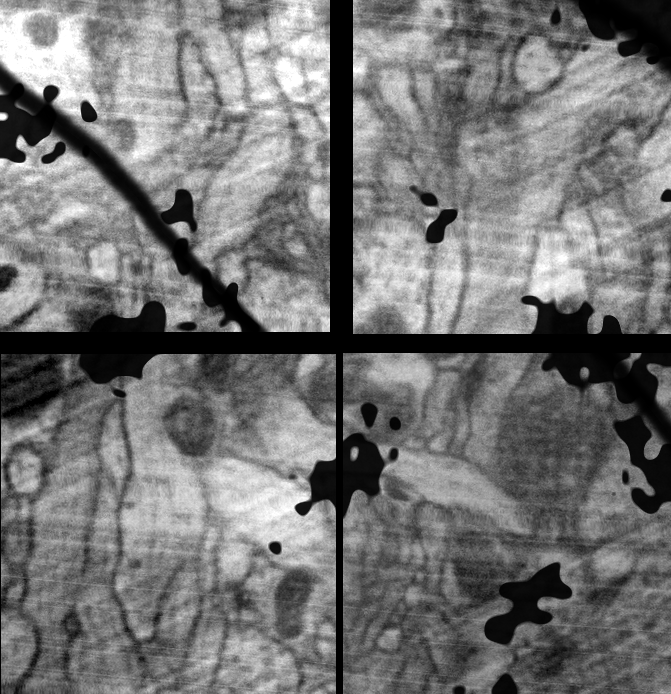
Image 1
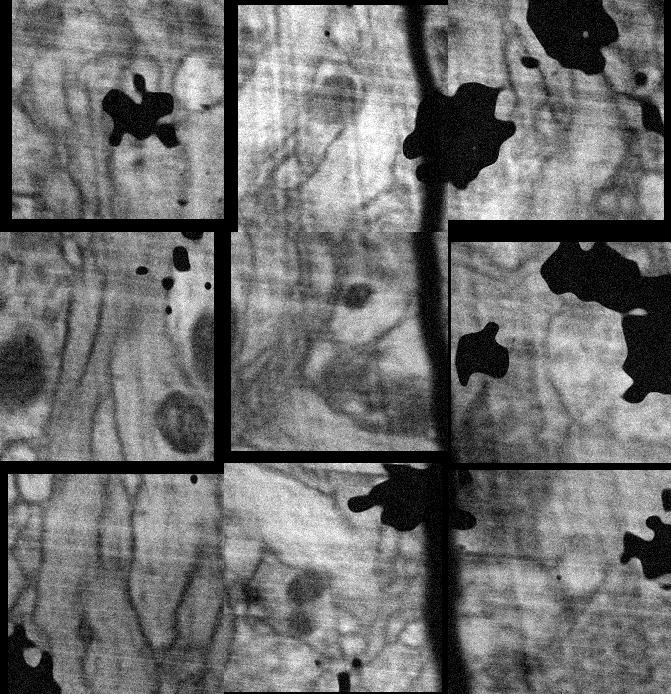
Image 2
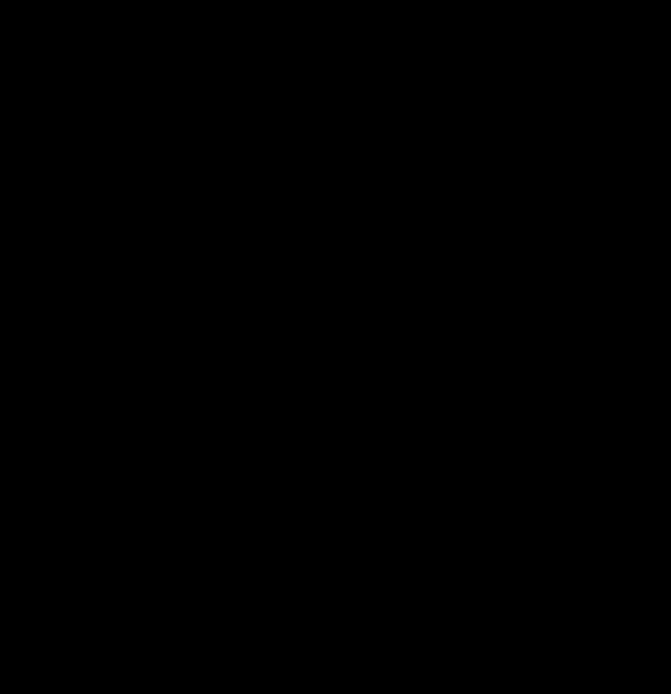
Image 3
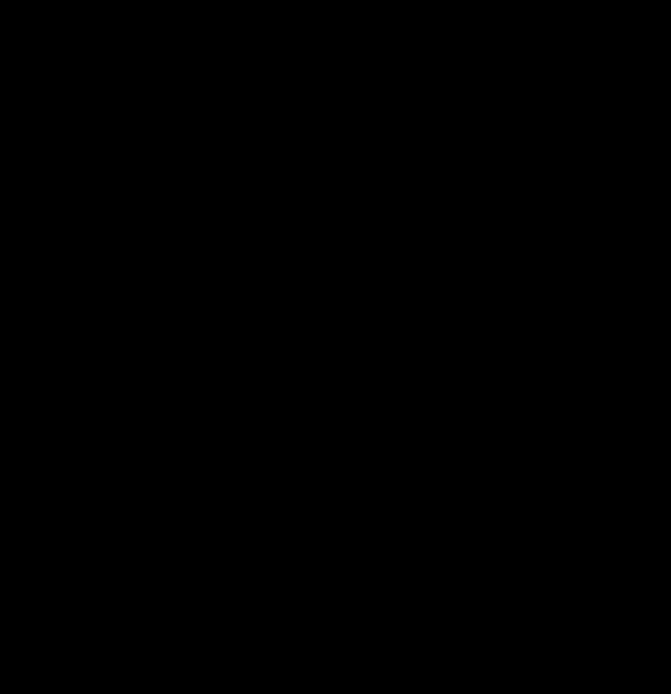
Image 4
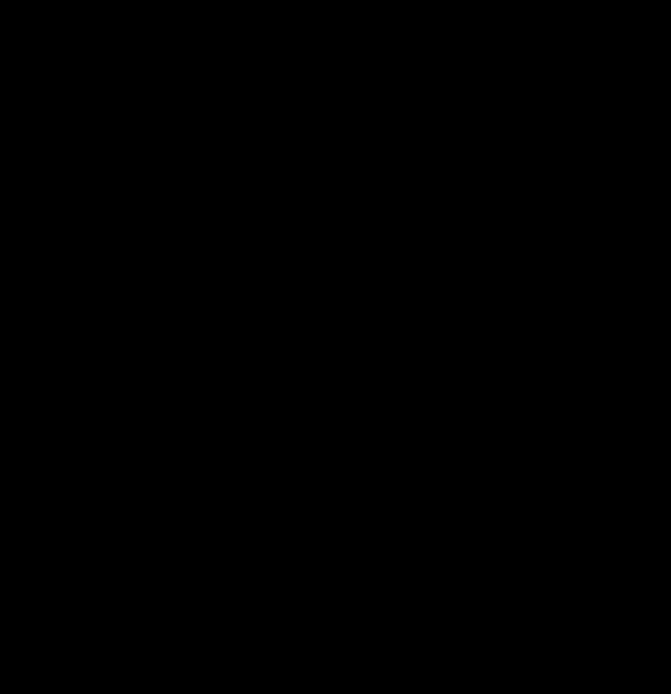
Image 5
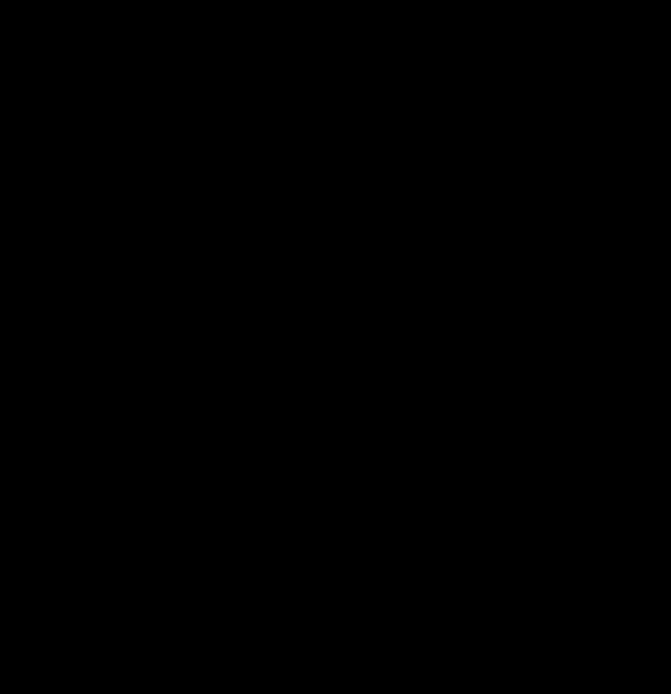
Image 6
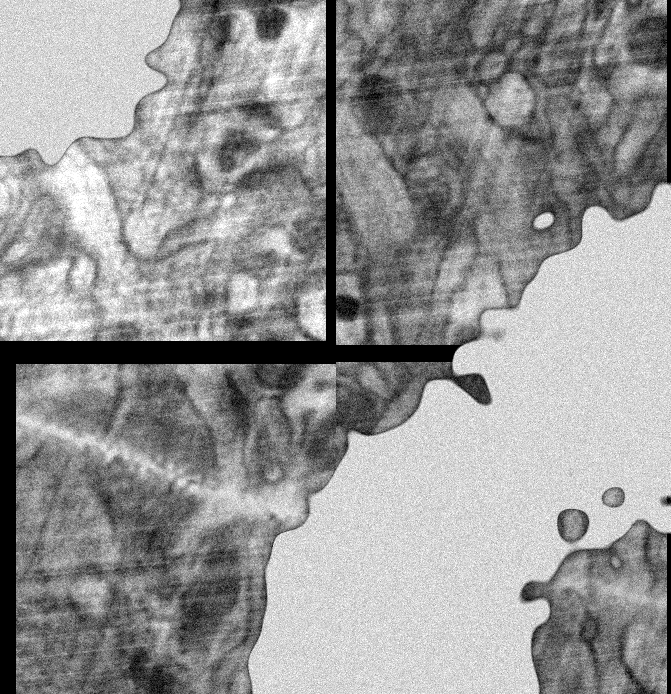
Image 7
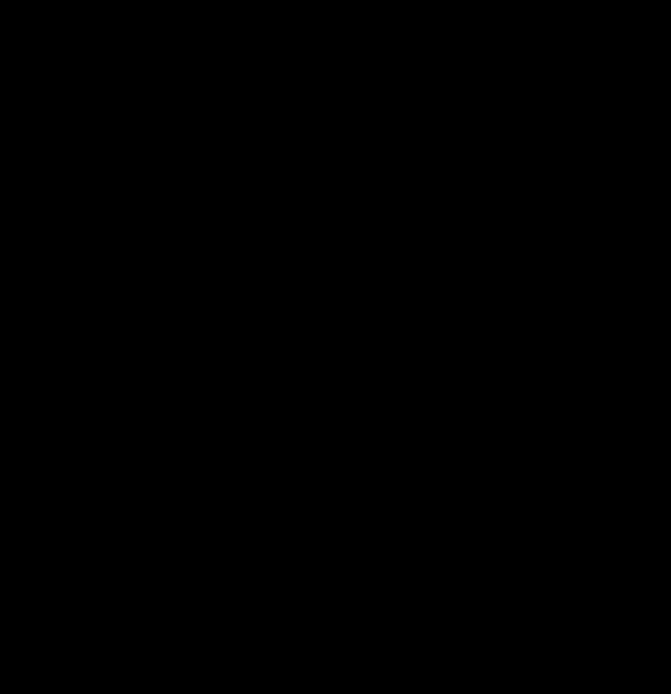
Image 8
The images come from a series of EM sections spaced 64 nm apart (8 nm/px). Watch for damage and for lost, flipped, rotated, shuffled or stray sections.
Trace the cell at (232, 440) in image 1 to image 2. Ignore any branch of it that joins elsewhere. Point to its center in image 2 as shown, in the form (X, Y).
(266, 436)

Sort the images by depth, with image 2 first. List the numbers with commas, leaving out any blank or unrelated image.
2, 1, 7

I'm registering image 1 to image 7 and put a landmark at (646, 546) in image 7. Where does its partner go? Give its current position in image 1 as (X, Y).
(32, 531)

